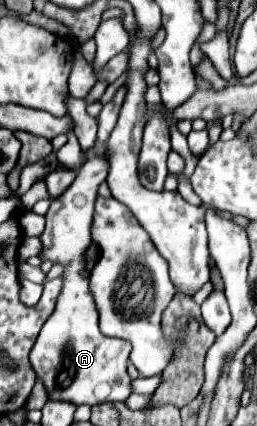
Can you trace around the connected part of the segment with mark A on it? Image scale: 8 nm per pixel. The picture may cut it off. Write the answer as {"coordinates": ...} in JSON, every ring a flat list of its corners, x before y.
{"coordinates":[[106,146,104,156,92,156,78,172,76,180,72,182,72,186,68,188,68,192,64,192,64,196,60,196,60,200,54,200,50,204,50,210,46,214,46,228,40,234,40,242,42,242,42,262,50,260,52,264,62,264,64,272,62,272,62,292,56,300,56,308,52,312,52,316,46,320,32,352,30,352,30,364,34,368,34,372,44,380,44,386,50,394,50,400,66,400,72,404,102,404,102,402,118,402,118,400,126,400,132,394,132,380,126,372,126,362,130,356,130,342,126,340,118,340,118,338,108,338,100,332,98,328,98,310,94,304,94,296,88,288,88,276,86,272,86,250,92,242,90,238,90,226,92,226,92,212,94,212,94,200,98,196,98,186,106,180,110,170,110,150]]}

